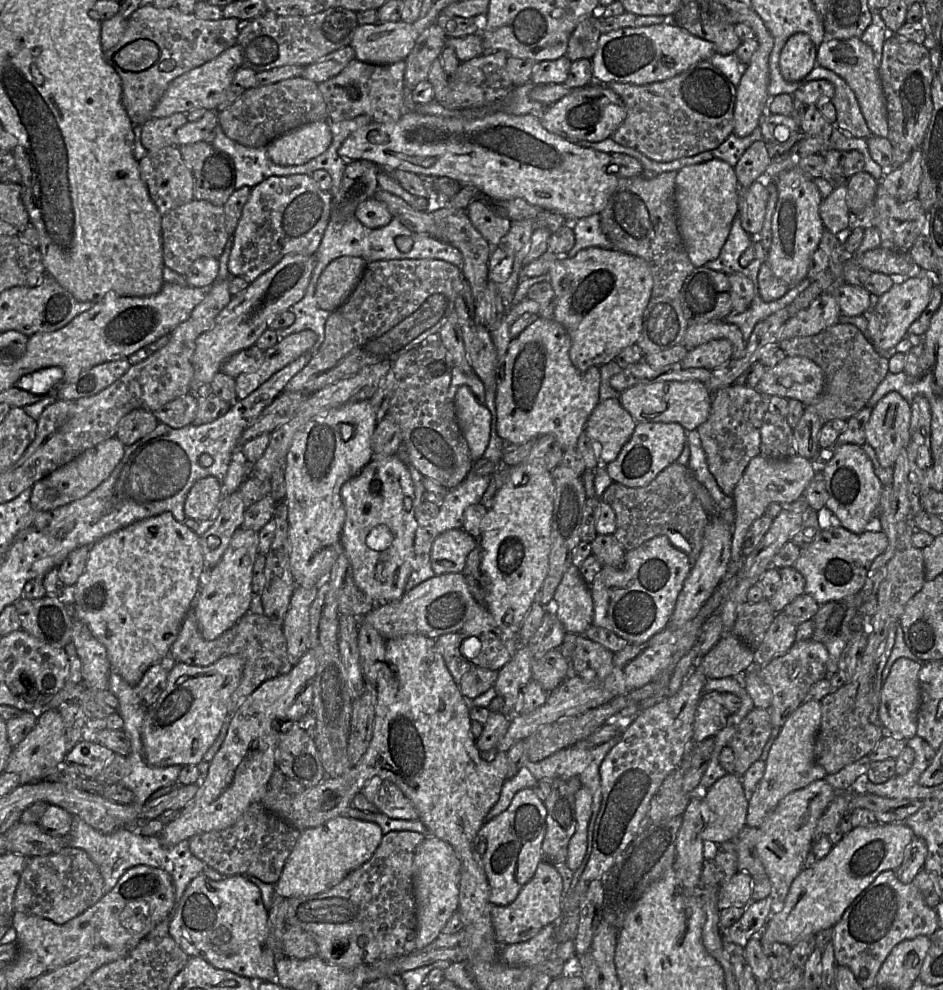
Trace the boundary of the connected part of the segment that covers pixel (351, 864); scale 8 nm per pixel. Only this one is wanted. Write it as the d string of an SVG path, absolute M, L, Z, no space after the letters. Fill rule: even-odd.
M341 815L302 831L285 862L274 892L284 898L317 895L339 884L349 873L371 859L384 836L379 825Z

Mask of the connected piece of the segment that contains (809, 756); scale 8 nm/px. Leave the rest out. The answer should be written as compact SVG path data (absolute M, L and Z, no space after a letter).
M810 700L804 702L789 716L771 746L767 760L765 761L766 767L764 775L757 784L753 794L748 799L748 809L746 816L747 826L758 829L766 820L768 815L778 805L778 803L789 793L804 788L815 781L825 779L827 773L825 769L816 762L814 755L814 746L820 725L820 701Z

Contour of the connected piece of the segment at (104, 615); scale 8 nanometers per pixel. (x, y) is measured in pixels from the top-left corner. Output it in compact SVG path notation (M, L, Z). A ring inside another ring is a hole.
M171 512L147 518L117 530L100 539L89 548L85 569L73 588L73 615L86 624L93 636L104 645L112 671L117 673L126 683L136 686L145 672L154 664L159 663L167 655L176 641L183 620L190 610L206 577L206 568L200 545L200 535L191 530L184 522L178 522Z

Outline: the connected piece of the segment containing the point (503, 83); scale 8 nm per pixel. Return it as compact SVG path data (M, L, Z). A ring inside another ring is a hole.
M503 50L485 52L469 61L461 62L455 73L448 76L439 56L433 61L428 74L428 81L434 90L434 100L445 109L457 110L483 107L505 98L514 88L506 70L508 58L509 55Z

